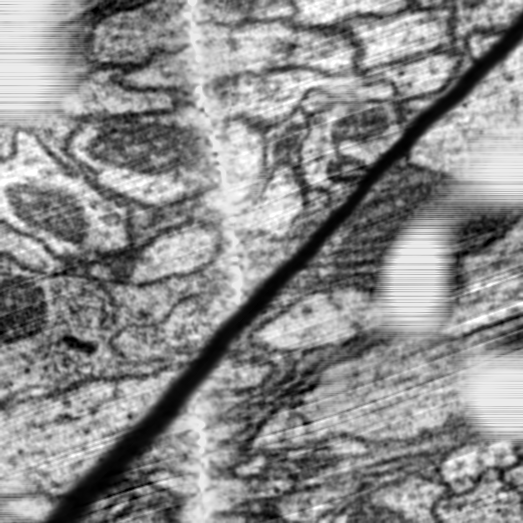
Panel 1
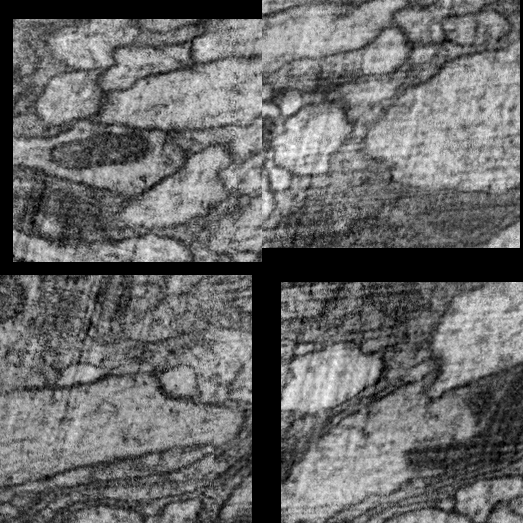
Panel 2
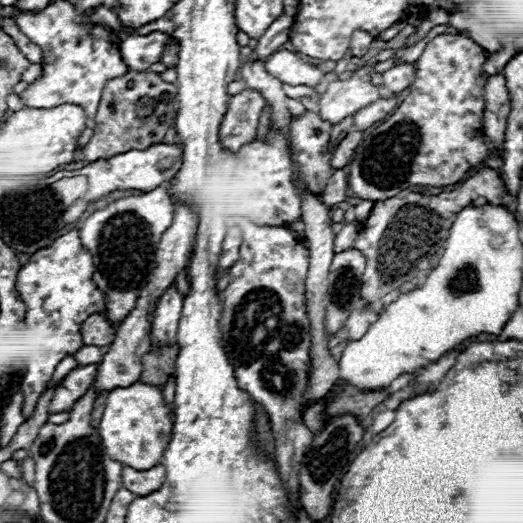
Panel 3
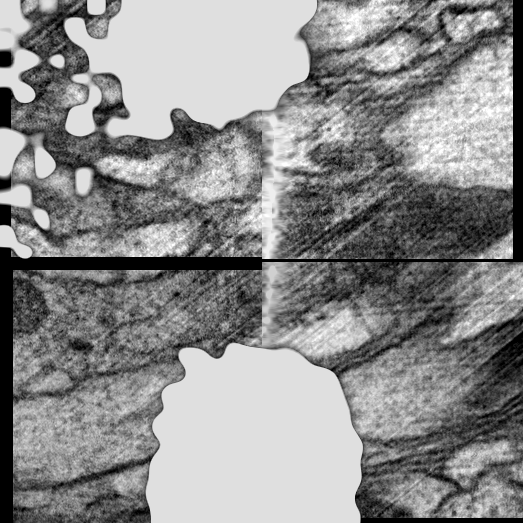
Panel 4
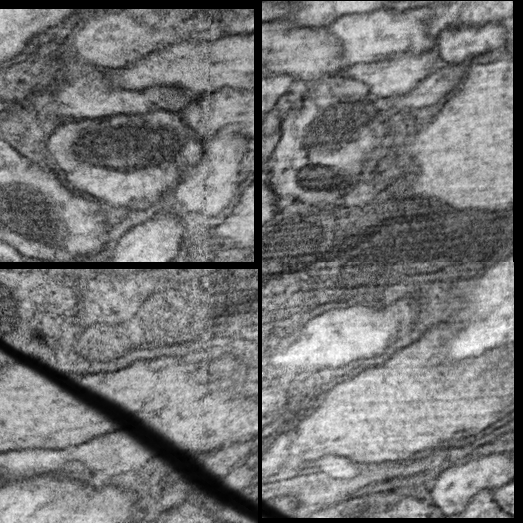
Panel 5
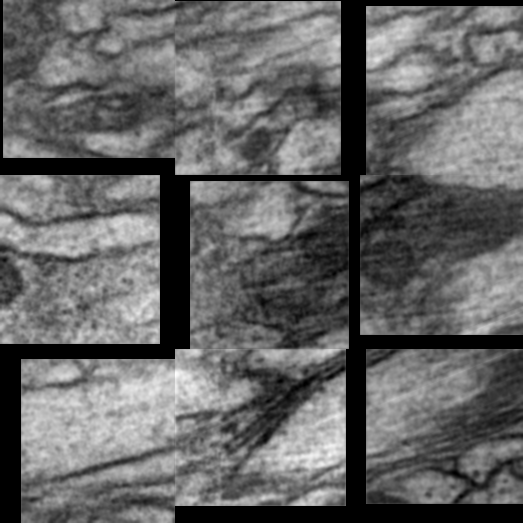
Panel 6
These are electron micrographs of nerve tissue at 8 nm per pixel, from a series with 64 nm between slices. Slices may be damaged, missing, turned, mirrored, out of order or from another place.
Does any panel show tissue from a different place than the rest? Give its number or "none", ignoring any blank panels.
3

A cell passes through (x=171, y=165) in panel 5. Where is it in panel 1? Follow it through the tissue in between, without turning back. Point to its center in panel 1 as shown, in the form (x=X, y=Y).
(x=155, y=160)

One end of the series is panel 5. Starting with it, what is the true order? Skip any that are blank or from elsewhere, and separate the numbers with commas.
5, 1, 4, 6, 2

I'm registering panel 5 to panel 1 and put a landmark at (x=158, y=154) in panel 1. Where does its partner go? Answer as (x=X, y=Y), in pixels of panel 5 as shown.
(x=128, y=153)

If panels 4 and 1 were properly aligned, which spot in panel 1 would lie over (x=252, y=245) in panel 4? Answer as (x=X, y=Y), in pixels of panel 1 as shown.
(x=252, y=247)

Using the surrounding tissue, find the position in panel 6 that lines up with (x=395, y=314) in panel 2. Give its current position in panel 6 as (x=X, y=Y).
(x=387, y=279)

